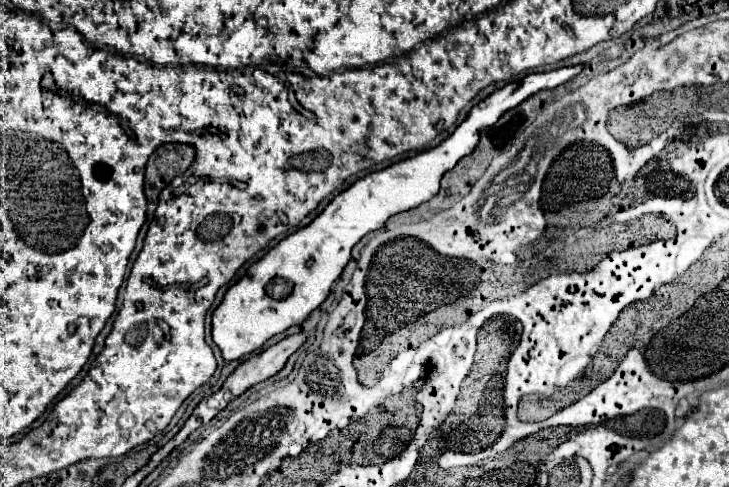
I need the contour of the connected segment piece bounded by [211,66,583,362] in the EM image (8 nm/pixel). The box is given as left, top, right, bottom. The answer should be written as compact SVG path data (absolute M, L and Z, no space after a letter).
M583 66L559 68L551 72L529 74L517 82L507 84L505 88L475 104L469 116L439 146L391 164L379 172L371 172L337 194L307 228L301 228L283 238L259 262L251 264L247 274L227 290L225 298L213 312L211 328L211 334L215 332L213 342L219 346L223 360L239 360L241 356L259 350L271 336L287 330L293 324L301 324L329 296L333 282L339 278L351 258L351 248L365 234L379 230L393 214L417 208L419 204L431 200L439 192L443 174L451 170L463 156L475 150L481 128L493 126L507 110L515 108L539 90L549 90L565 84L581 70Z

